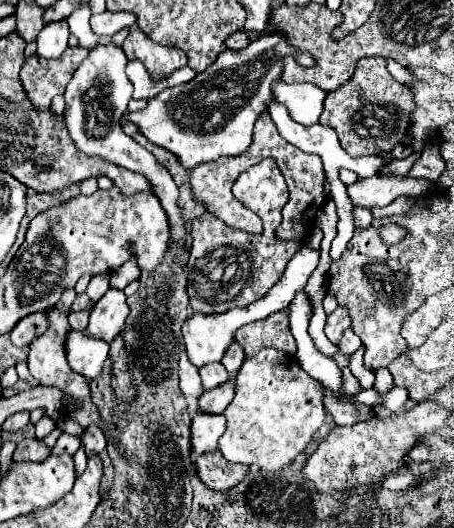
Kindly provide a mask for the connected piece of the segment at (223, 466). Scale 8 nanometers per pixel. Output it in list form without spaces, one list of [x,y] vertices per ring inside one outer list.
[[[218,450],[198,456],[196,466],[198,466],[198,478],[208,488],[220,492],[226,492],[226,488],[236,486],[242,480],[242,476],[246,476],[248,470],[246,464],[234,464],[224,460]]]

